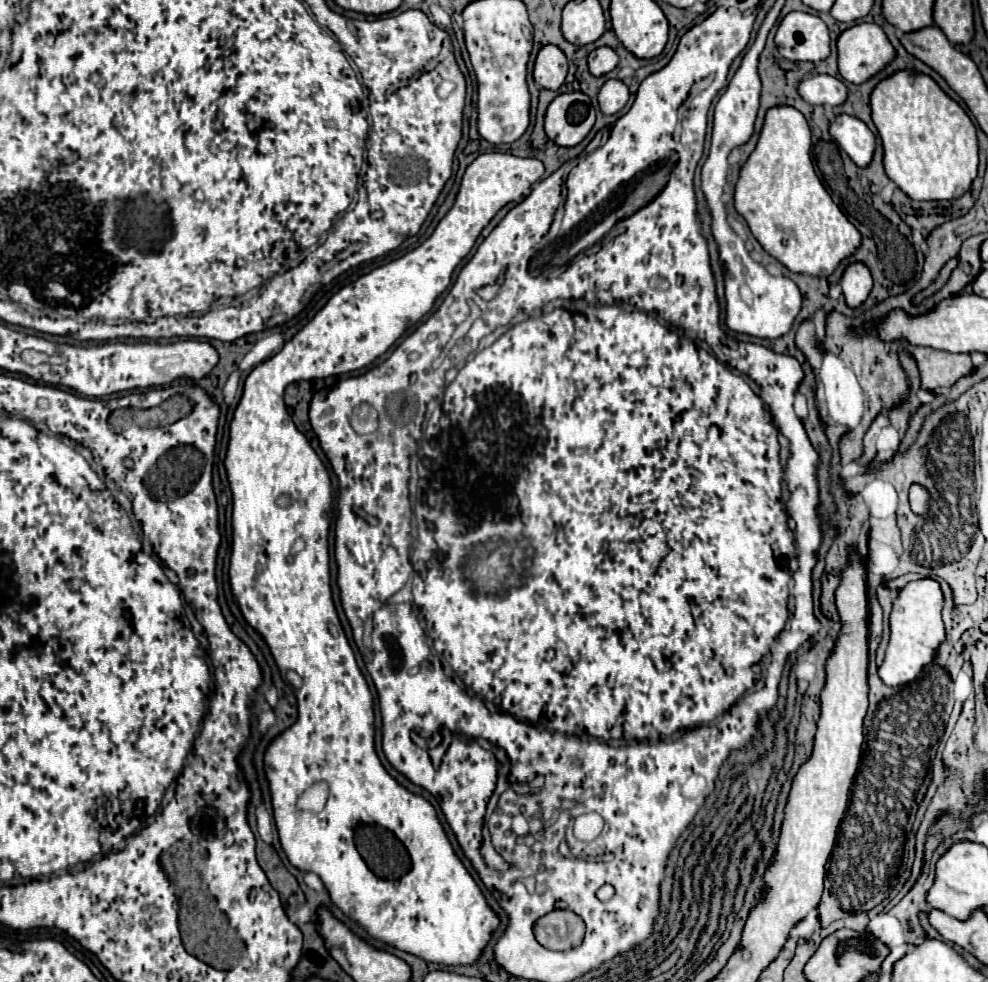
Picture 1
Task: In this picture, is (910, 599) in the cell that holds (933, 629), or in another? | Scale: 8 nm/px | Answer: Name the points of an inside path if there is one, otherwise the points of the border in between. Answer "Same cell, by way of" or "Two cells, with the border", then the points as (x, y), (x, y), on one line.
Same cell, by way of (915, 618)

